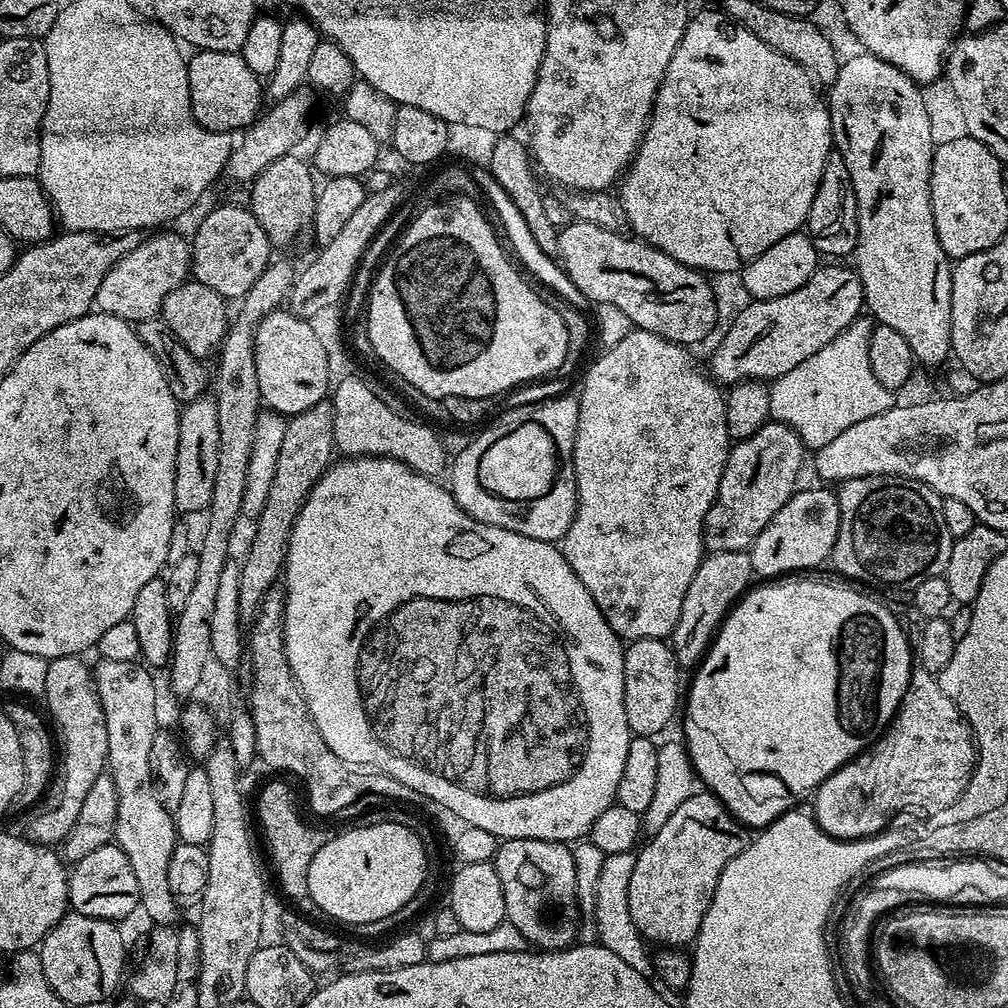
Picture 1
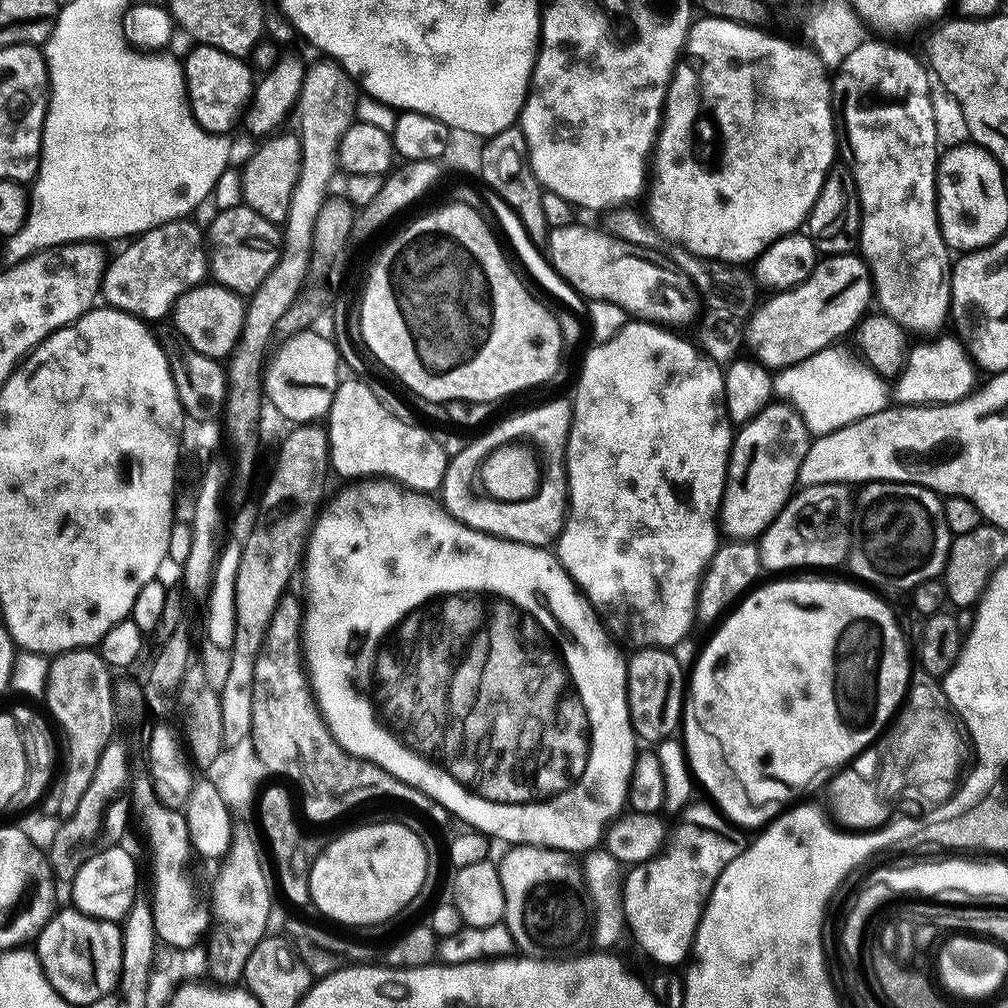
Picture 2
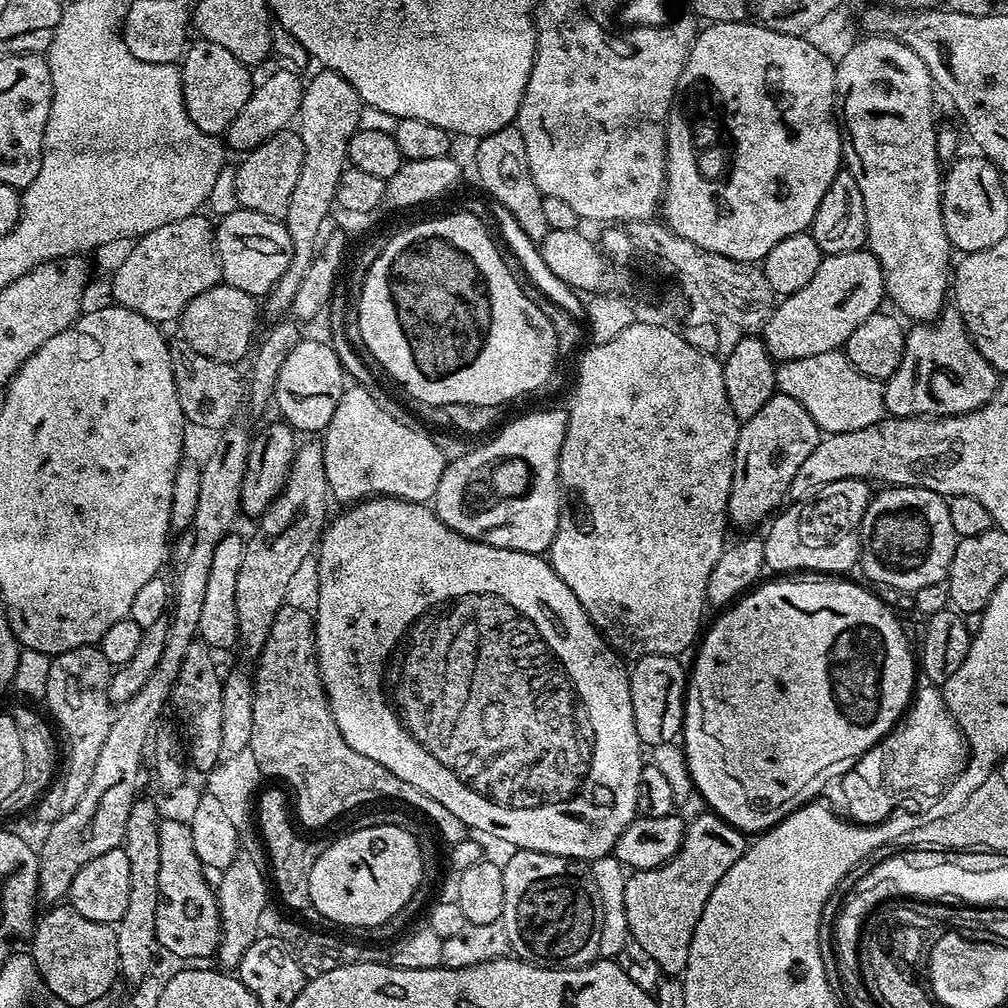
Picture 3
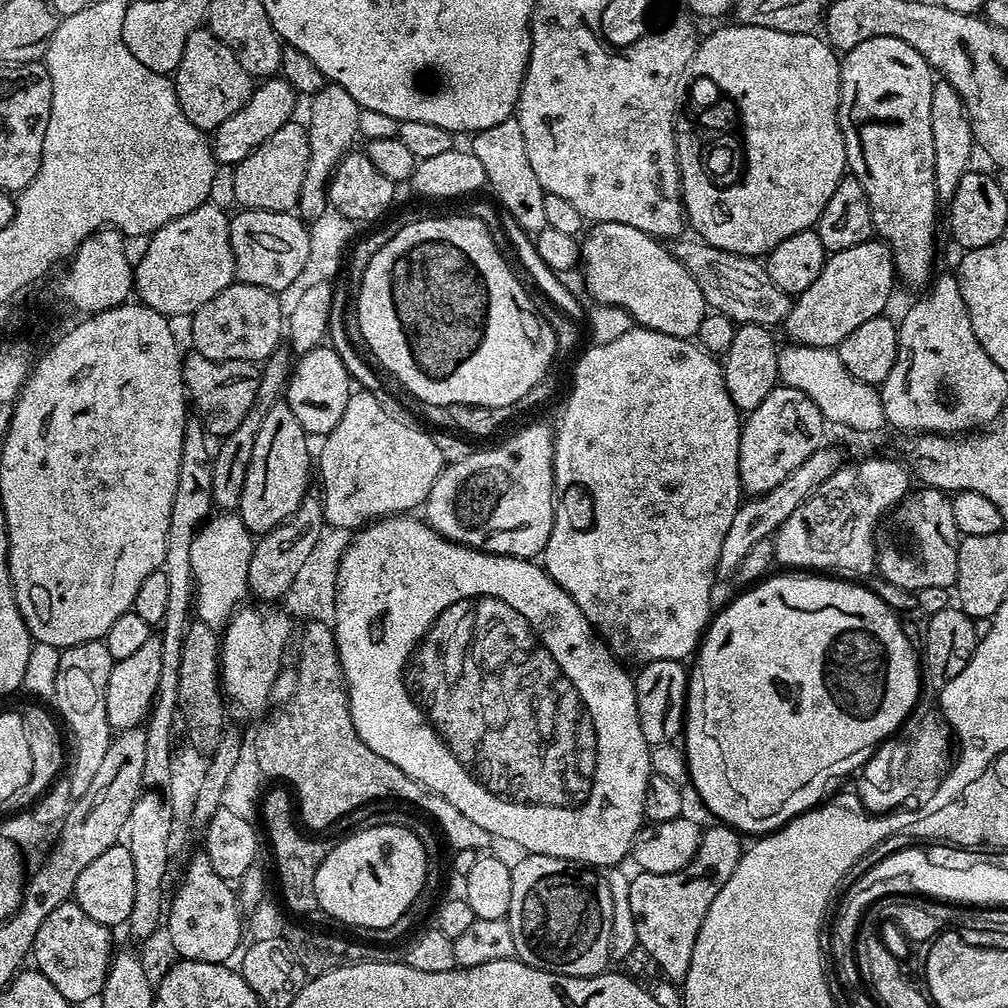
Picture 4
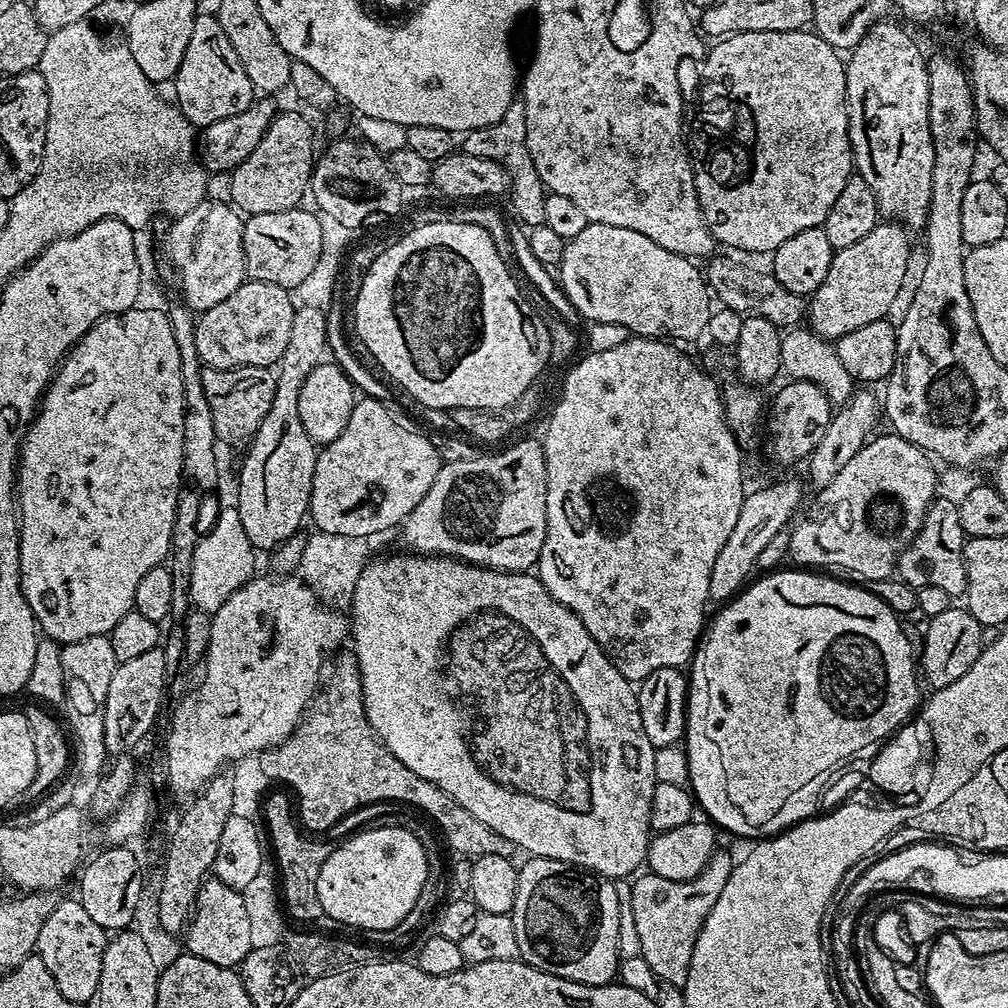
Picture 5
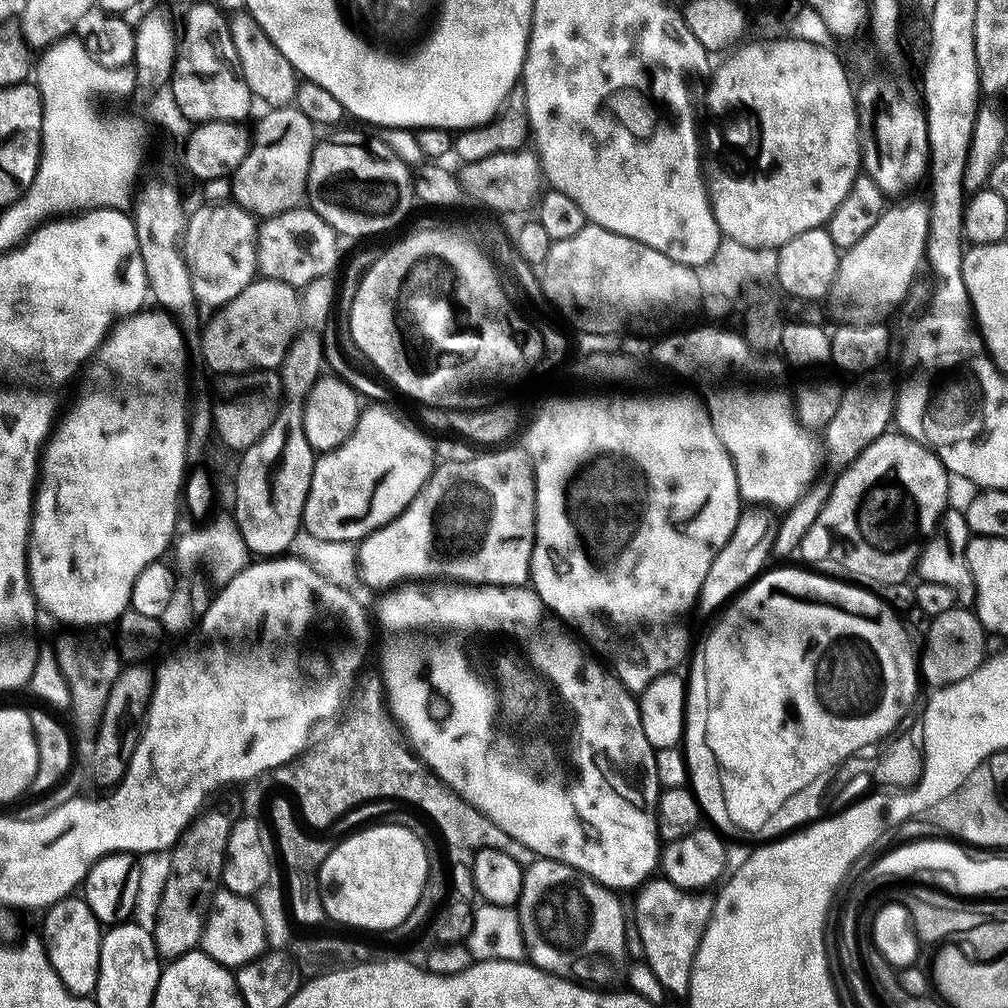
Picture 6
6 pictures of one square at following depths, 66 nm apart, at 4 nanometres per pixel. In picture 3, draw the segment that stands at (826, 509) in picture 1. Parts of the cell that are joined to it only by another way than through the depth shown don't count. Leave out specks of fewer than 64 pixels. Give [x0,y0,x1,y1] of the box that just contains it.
[763,480,870,574]

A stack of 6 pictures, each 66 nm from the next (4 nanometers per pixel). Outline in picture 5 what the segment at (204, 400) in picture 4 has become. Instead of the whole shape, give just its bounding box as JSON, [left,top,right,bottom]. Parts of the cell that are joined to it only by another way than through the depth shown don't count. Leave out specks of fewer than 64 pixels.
[201,366,276,441]

